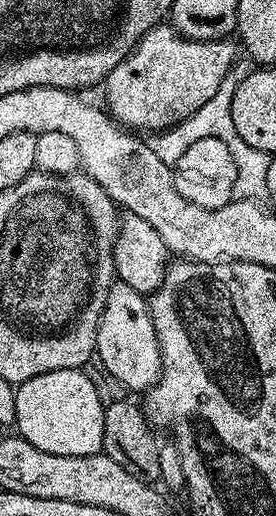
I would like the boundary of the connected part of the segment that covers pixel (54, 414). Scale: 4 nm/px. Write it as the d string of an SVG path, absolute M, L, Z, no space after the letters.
M79 368L51 370L16 385L16 431L31 446L47 450L47 454L90 456L103 449L103 418L105 404L88 376Z

